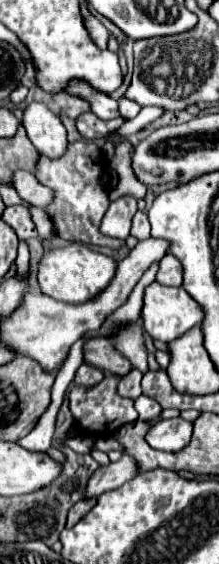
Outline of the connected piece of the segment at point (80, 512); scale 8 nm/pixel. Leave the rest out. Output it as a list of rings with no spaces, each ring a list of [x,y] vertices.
[[[87,498],[87,500],[79,500],[71,510],[69,510],[69,518],[67,518],[67,528],[75,526],[79,518],[83,518],[91,508],[95,506],[95,498]]]

